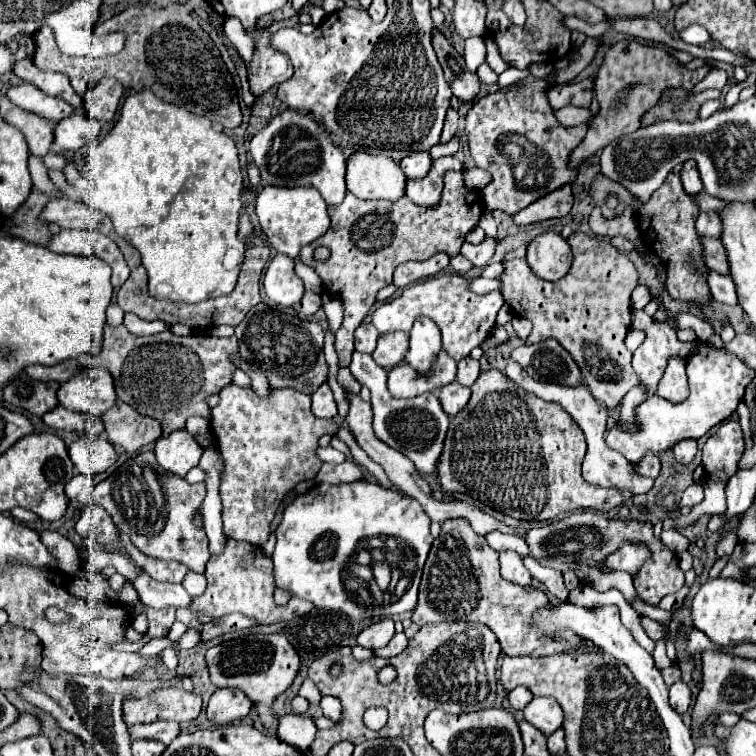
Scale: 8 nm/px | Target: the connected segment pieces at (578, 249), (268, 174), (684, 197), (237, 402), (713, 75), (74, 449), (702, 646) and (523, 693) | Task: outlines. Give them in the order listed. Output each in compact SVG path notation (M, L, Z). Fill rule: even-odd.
M574 232L568 238L568 244L574 252L574 262L572 262L570 272L562 280L544 282L538 276L534 276L534 272L530 270L530 266L524 258L520 258L520 260L514 258L514 260L502 262L504 272L500 274L500 284L502 284L500 292L516 316L528 318L534 324L534 330L528 336L526 344L536 344L536 342L542 342L548 338L558 340L576 360L576 364L584 376L584 384L590 388L592 396L610 410L610 408L620 406L622 398L626 396L626 392L630 388L640 386L640 378L632 370L632 364L630 364L632 352L624 346L624 338L630 330L630 314L632 314L630 294L638 286L638 270L612 244L598 240L598 238L590 238L588 234Z
M284 110L282 114L274 116L268 126L250 140L250 154L262 172L262 184L312 186L322 194L326 204L340 204L346 196L346 158L342 150L332 142L324 126L306 114Z
M670 174L666 178L666 182L654 192L652 200L648 200L644 206L640 206L640 214L638 214L638 226L642 232L642 240L648 248L654 248L656 256L660 256L662 264L666 266L666 290L670 292L670 296L682 300L682 302L694 302L694 306L698 306L702 312L708 308L712 294L708 292L708 282L704 280L704 262L700 260L700 236L694 228L696 216L698 216L698 206L692 202L694 196L686 194L682 184L680 184L680 176L678 174ZM694 254L696 264L700 266L700 272L692 272L688 266L688 256Z
M228 384L220 392L220 404L212 410L210 428L216 436L216 448L224 460L224 472L220 476L220 498L222 498L222 520L228 538L250 542L262 546L270 534L270 522L278 510L284 494L296 484L310 480L318 474L322 462L316 458L314 450L324 434L338 432L338 420L320 420L310 412L310 396L294 388L270 390L268 398L260 398L252 386Z
M712 68L712 70L706 74L706 78L704 78L700 84L696 84L696 88L694 88L692 92L702 92L702 90L708 90L708 88L718 88L718 90L722 90L722 88L726 86L726 80L728 80L728 76L726 76L724 70Z
M80 436L68 446L68 452L76 470L86 476L108 470L118 458L114 446L106 440L106 436L100 436L100 438Z
M690 628L690 630L688 630L688 654L698 656L700 652L704 652L704 650L714 650L714 648L718 648L718 646L710 644L710 640L704 638L702 632L696 632L696 628Z
M516 686L514 690L508 692L508 700L510 700L510 704L512 704L514 710L524 710L526 704L528 704L532 698L534 698L534 696L532 696L532 692L530 692L526 686Z

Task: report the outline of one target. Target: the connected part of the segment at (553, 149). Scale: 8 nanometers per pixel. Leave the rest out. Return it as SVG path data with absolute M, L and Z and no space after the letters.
M526 78L522 88L498 90L480 98L466 116L466 134L470 152L478 168L492 174L492 182L482 190L488 210L502 210L510 216L534 200L576 180L568 156L586 134L586 124L564 128L554 118L546 90L552 84L546 78Z

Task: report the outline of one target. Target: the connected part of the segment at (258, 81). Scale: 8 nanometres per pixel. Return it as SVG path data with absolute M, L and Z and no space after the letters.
M246 30L246 34L254 40L254 56L250 62L246 62L246 72L250 88L258 100L270 86L280 84L292 76L292 64L284 52L278 52L270 46L272 34L268 30Z

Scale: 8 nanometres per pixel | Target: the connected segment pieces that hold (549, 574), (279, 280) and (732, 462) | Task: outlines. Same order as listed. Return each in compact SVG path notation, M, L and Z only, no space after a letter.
M524 558L524 564L526 568L532 572L532 576L544 584L544 588L548 590L550 596L558 598L558 600L566 600L568 598L568 588L564 586L564 580L562 580L562 574L556 572L556 570L550 570L550 568L542 568L536 560L532 558Z
M276 254L268 264L264 276L266 296L280 306L294 306L302 300L304 284L294 272L294 260L284 254Z
M736 420L720 424L718 432L712 434L702 448L702 466L706 478L728 480L738 470L738 460L744 452L744 436Z

